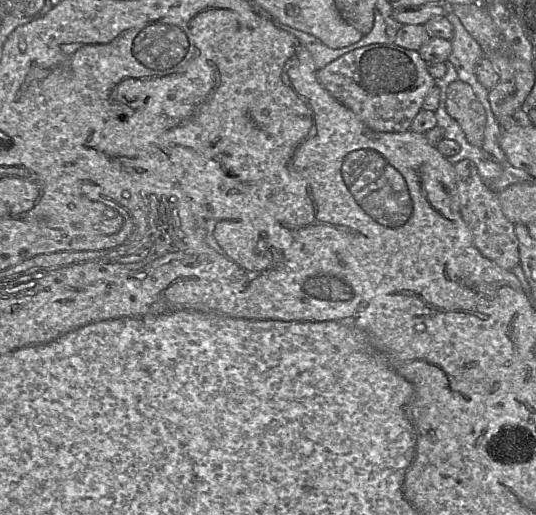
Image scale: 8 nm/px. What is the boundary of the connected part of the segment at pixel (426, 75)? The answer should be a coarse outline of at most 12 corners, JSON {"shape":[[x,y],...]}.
{"shape":[[350,51],[319,83],[377,132],[408,131],[436,80],[419,51]]}

